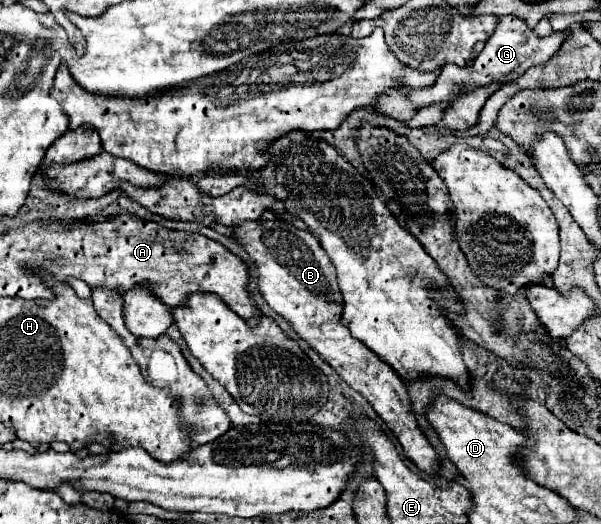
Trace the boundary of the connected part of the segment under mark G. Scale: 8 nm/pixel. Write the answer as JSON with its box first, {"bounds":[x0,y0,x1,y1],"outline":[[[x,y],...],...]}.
{"bounds":[412,16,572,106],"outline":[[[502,16],[494,34],[488,38],[484,50],[476,56],[472,66],[456,66],[456,64],[446,64],[442,66],[440,76],[436,78],[434,86],[430,88],[422,88],[422,90],[412,90],[412,102],[414,106],[430,106],[430,104],[438,104],[438,102],[446,102],[456,90],[468,92],[476,86],[484,86],[484,84],[504,84],[504,82],[512,82],[516,78],[520,78],[530,66],[534,64],[544,64],[548,62],[556,50],[560,50],[560,46],[564,44],[564,40],[572,34],[570,28],[562,30],[562,32],[552,32],[550,36],[536,36],[534,30],[526,24],[526,20],[518,18],[518,16]]]}

